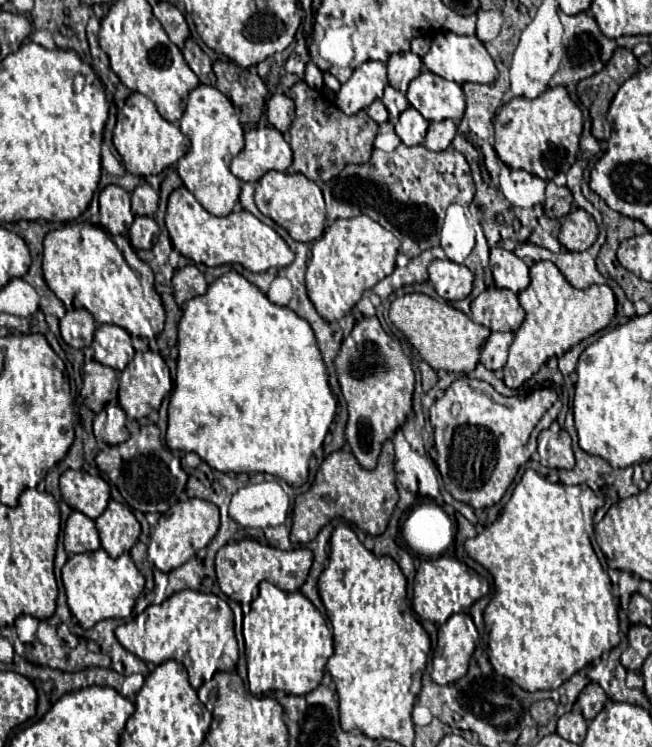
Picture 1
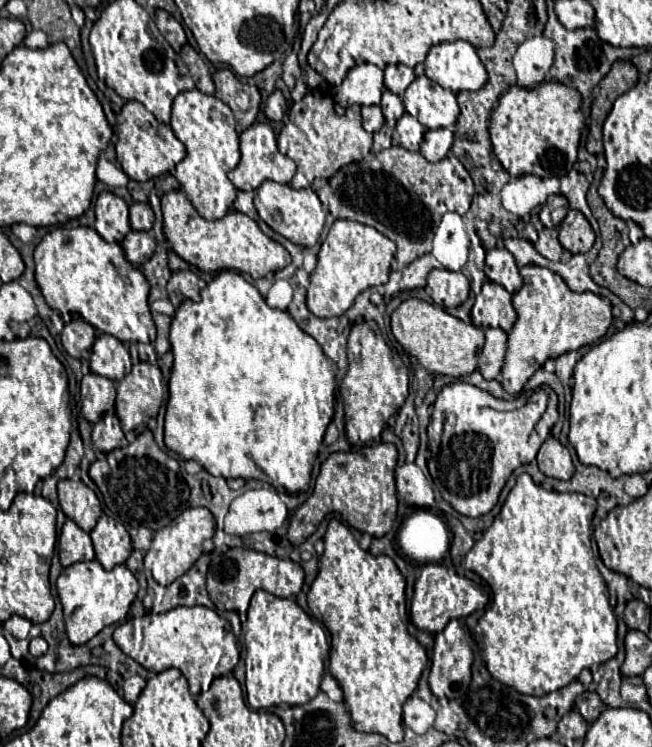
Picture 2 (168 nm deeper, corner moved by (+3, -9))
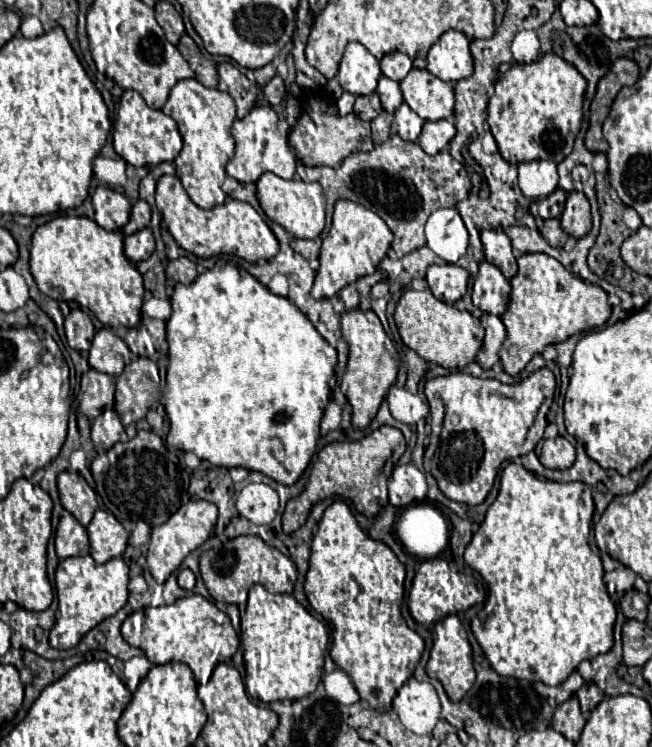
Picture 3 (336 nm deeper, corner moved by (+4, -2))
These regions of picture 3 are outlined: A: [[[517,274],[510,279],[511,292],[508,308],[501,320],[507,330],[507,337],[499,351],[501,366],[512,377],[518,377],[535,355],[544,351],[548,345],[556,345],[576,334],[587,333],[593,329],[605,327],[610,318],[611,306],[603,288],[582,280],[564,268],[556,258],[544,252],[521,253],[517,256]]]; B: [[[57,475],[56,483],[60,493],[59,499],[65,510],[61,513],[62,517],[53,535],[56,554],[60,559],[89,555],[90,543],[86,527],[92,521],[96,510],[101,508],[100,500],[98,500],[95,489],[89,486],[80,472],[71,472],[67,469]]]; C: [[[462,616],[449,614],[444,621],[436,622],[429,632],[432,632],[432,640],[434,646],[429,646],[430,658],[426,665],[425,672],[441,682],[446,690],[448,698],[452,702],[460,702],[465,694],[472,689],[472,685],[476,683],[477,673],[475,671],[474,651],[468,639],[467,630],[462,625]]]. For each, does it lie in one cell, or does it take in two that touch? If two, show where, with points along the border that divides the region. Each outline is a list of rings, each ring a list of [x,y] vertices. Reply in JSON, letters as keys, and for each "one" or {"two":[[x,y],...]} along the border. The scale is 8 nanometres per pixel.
{"A":"one","B":{"two":[[64,510],[69,511],[85,527]]},"C":"one"}

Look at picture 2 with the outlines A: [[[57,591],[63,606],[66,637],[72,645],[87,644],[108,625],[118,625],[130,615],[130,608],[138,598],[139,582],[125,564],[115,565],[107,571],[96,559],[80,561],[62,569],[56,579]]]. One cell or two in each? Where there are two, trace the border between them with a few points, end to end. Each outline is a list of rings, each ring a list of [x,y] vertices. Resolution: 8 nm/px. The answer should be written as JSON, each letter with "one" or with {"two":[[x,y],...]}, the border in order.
{"A":"one"}

